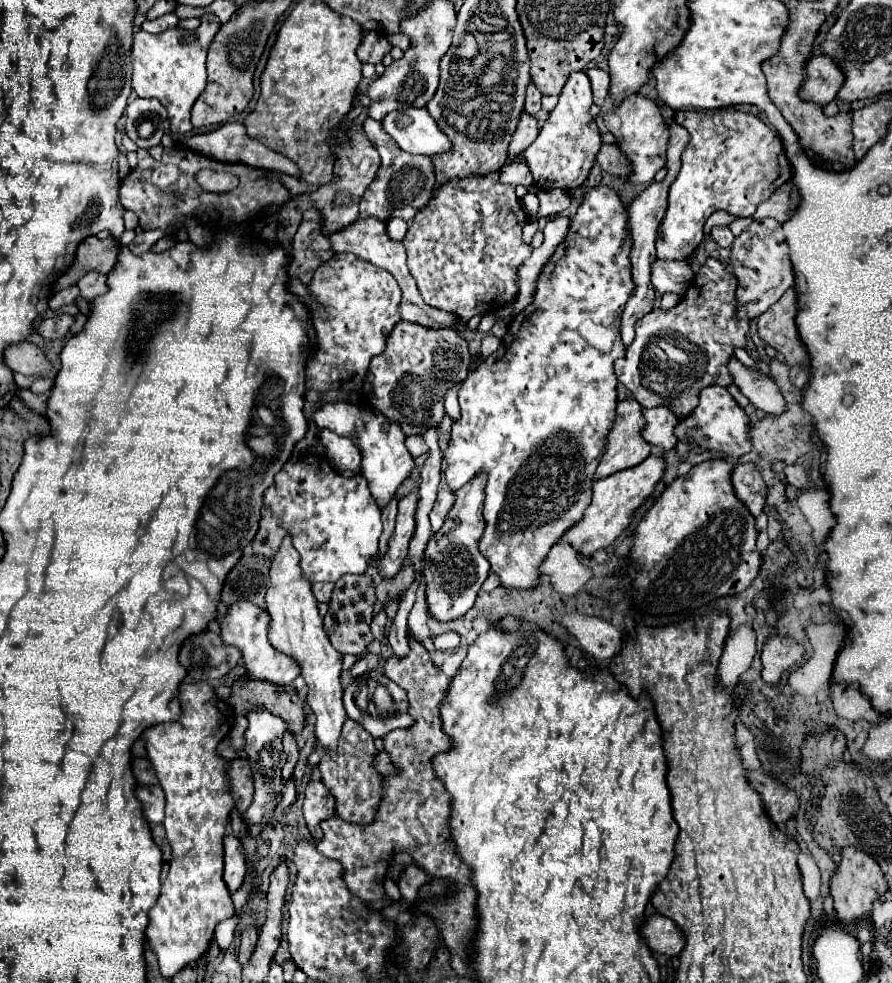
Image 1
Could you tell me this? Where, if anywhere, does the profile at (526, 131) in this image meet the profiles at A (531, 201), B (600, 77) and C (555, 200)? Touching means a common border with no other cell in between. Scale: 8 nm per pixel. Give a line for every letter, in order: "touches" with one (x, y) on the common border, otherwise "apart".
A: apart
B: apart
C: apart

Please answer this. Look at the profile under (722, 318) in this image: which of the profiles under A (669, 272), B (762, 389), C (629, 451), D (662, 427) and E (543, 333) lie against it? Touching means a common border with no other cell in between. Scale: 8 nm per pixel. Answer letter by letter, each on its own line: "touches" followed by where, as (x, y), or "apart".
A: touches (688, 284)
B: touches (727, 368)
C: touches (638, 402)
D: touches (665, 406)
E: touches (613, 366)

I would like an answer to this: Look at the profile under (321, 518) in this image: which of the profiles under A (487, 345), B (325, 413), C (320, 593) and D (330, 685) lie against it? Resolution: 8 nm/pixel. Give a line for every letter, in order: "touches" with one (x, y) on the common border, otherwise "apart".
A: apart
B: touches (370, 490)
C: touches (323, 581)
D: touches (299, 557)

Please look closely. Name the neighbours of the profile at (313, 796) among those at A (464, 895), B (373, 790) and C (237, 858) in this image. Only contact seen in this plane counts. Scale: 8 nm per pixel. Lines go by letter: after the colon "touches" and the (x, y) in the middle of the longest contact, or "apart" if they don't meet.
A: touches (320, 826)
B: touches (331, 795)
C: apart

